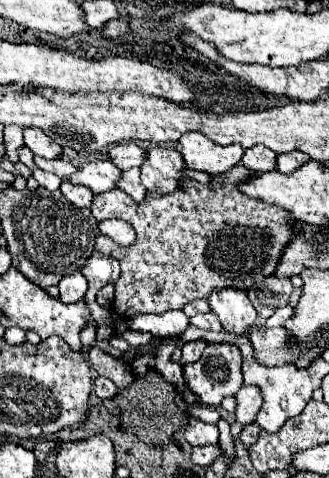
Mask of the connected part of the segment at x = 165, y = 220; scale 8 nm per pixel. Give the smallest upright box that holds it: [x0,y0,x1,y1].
[90,165,292,319]

